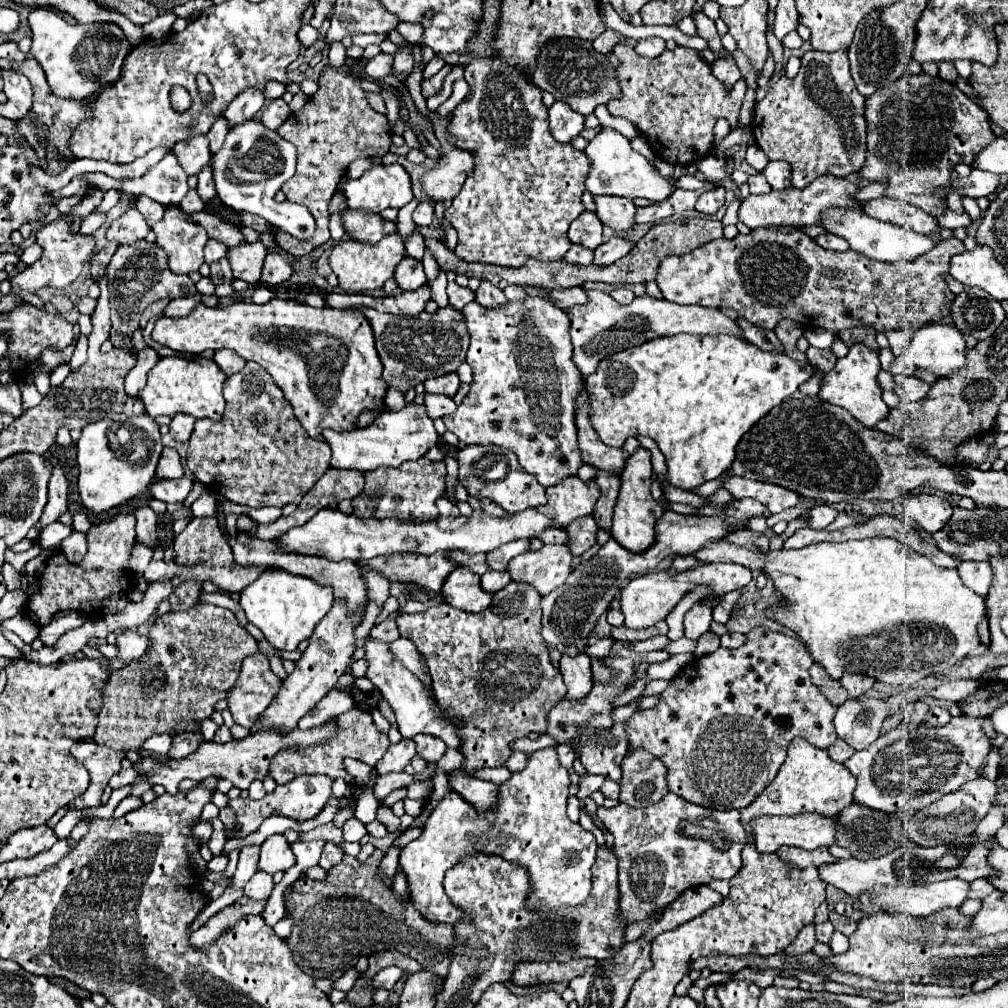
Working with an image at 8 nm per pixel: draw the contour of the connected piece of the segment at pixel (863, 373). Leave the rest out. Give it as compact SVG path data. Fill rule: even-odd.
M854 343L848 349L846 357L840 357L834 365L834 369L826 375L822 387L820 387L820 397L826 399L832 405L840 405L846 411L850 411L864 427L874 427L880 419L888 415L888 405L882 401L882 387L878 383L878 373L882 371L880 367L880 353L866 347L864 343Z

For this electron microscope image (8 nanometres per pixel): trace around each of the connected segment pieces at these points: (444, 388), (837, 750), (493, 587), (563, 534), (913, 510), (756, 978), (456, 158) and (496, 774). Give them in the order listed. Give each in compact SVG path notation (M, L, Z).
M448 373L442 377L434 377L434 379L426 379L426 393L442 393L448 397L454 397L458 387L460 387L460 379L456 373Z
M836 739L830 747L828 747L828 753L834 761L840 761L844 763L846 759L850 759L854 755L854 747L850 747L848 743L842 743L842 739Z
M488 571L482 577L482 587L490 593L496 593L500 589L504 589L510 583L510 573L508 571Z
M556 528L548 529L536 537L540 538L545 544L566 544L568 541L567 531Z
M920 493L910 499L906 513L928 533L940 531L952 515L952 505L948 499L942 499L932 493Z
M742 969L738 973L732 975L732 979L742 979L742 981L750 981L750 983L758 983L760 989L766 989L772 985L774 977L780 975L782 969Z
M454 149L450 153L442 155L436 169L432 169L424 175L422 187L424 187L426 195L432 197L434 201L454 199L458 195L462 183L470 175L472 167L474 167L474 157L470 157L468 151Z
M495 767L495 768L482 768L478 769L474 773L474 777L481 779L492 781L498 785L507 781L510 776L511 772L506 767Z

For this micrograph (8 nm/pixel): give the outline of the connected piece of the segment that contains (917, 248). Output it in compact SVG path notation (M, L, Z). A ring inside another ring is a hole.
M840 209L828 211L822 217L822 227L826 227L834 235L844 237L854 251L858 251L858 253L862 253L870 259L888 261L888 263L916 259L935 245L927 235L920 235L914 229L900 227L900 225L894 225L894 223L884 223L884 221L872 219L872 217L868 217L866 213L860 213L860 211L840 211Z

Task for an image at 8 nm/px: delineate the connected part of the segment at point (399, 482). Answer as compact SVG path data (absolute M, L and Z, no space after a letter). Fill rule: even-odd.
M426 457L402 467L378 467L366 473L366 485L362 495L352 499L354 515L376 519L434 519L438 515L436 499L446 493L446 463L430 461Z

